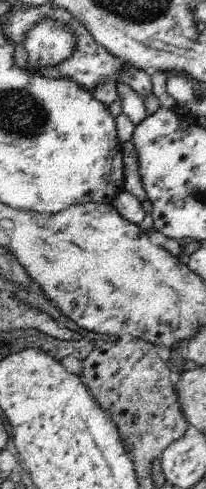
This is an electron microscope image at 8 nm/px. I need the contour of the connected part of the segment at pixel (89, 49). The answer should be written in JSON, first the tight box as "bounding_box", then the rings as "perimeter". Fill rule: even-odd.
{"bounding_box":[46,32,131,93],"perimeter":[[[72,32],[72,34],[75,38],[73,53],[62,62],[48,67],[46,74],[49,77],[71,78],[72,81],[76,81],[79,85],[82,85],[85,89],[88,89],[92,93],[94,86],[96,86],[98,82],[104,82],[106,78],[116,78],[116,80],[118,80],[118,70],[120,70],[122,66],[131,67],[131,65],[126,65],[118,57],[110,54],[95,40],[92,40],[92,35],[90,36],[89,32]]]}

